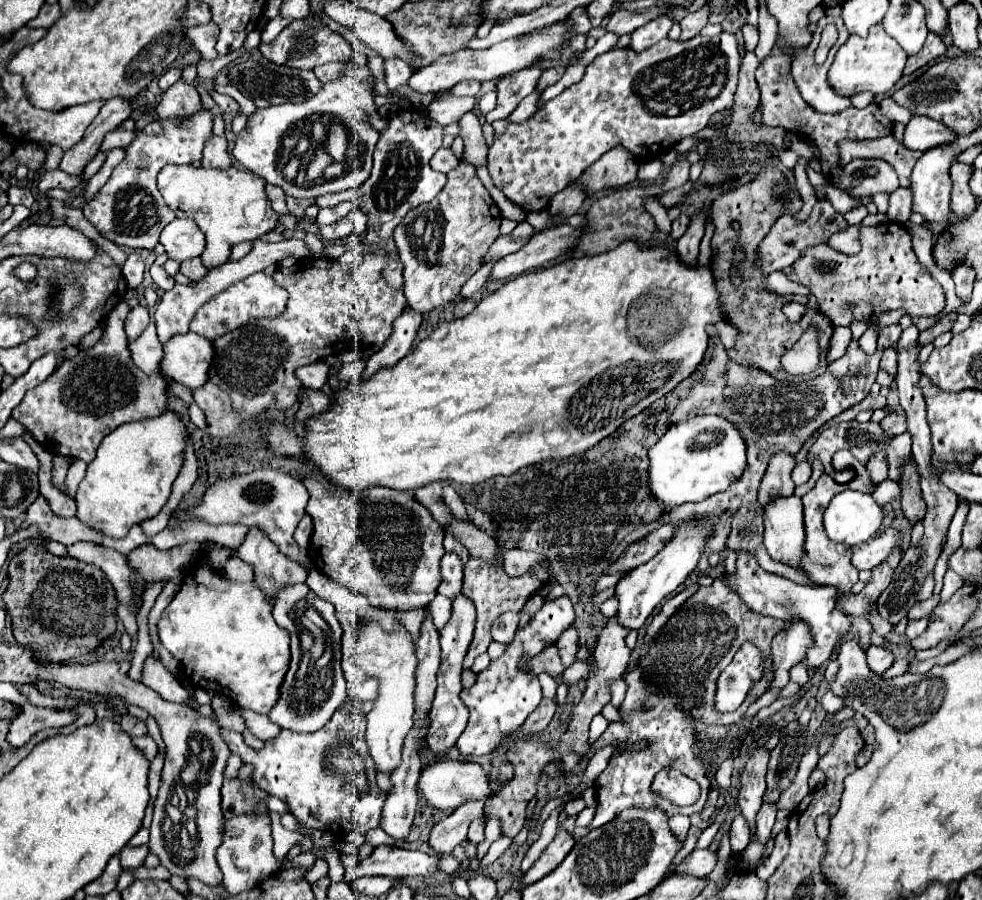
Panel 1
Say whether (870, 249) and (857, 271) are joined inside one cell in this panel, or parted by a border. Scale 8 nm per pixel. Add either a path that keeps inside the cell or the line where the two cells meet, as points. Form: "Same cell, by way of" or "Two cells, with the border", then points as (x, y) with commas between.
Same cell, by way of (863, 270)

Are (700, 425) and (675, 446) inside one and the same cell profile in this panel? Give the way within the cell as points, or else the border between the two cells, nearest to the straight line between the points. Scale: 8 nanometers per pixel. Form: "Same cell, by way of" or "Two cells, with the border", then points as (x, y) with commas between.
Same cell, by way of (688, 434)

